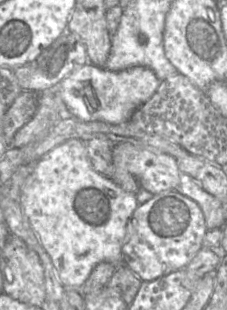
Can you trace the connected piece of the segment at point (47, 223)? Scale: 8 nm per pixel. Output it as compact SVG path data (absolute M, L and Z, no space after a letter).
M69 139L34 163L32 172L21 188L19 201L66 289L81 289L93 269L101 262L111 263L116 268L124 265L122 246L127 224L139 204L135 194L123 190L112 179L93 168L82 140Z

